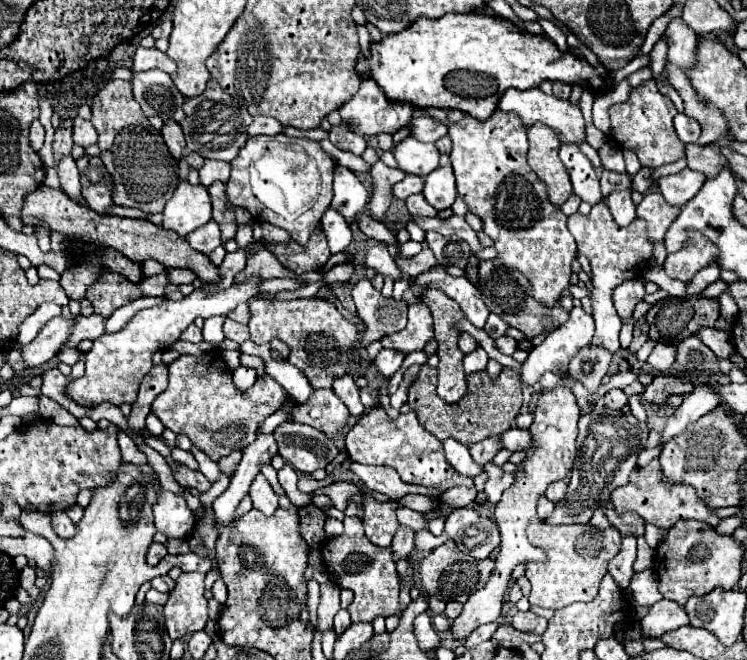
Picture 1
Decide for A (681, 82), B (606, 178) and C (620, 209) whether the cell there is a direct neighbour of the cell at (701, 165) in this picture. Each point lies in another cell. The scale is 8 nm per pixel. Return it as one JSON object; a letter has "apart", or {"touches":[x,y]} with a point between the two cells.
{"A":{"touches":[703,144]},"B":"apart","C":"apart"}

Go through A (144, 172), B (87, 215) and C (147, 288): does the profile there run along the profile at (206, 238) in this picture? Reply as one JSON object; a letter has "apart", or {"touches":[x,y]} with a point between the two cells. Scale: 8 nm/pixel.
{"A":"apart","B":{"touches":[194,248]},"C":"apart"}

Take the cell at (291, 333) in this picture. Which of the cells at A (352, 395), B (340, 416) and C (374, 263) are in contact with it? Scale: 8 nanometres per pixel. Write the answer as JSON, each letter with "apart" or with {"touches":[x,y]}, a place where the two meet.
{"A":{"touches":[338,378]},"B":{"touches":[323,388]},"C":"apart"}

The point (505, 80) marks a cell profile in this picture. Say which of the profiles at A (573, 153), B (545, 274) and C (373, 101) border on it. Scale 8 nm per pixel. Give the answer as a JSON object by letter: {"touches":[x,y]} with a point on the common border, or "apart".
{"A":"apart","B":{"touches":[478,118]},"C":{"touches":[385,95]}}

